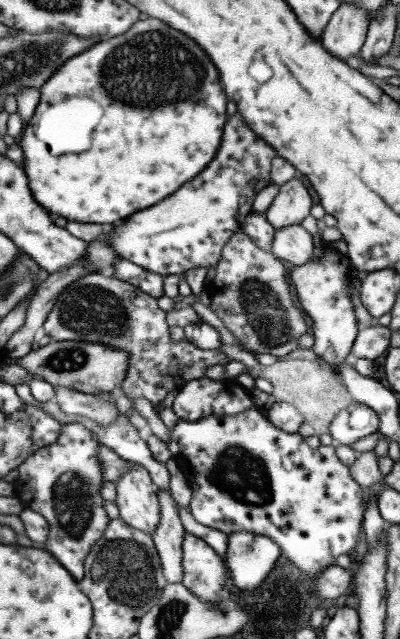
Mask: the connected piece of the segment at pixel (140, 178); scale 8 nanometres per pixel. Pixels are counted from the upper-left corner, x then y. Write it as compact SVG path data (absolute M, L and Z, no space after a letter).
M149 16L149 20L137 22L137 26L133 26L133 30L129 30L127 34L111 38L107 42L101 40L91 50L77 54L77 58L71 58L41 88L41 102L37 106L37 112L31 118L31 122L23 126L23 134L19 142L25 158L25 174L29 174L29 186L33 186L33 196L37 198L37 202L41 202L41 206L45 206L55 216L63 216L73 222L97 222L97 224L113 224L139 210L149 210L151 206L159 206L169 196L177 194L177 190L181 190L185 184L193 182L193 178L203 174L217 158L225 138L225 126L229 126L227 102L229 100L221 86L219 70L215 68L207 52L187 34L177 32L163 20Z

